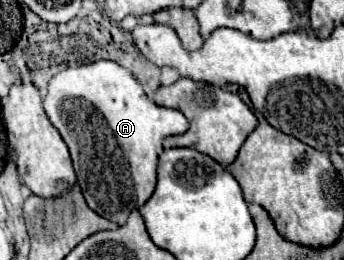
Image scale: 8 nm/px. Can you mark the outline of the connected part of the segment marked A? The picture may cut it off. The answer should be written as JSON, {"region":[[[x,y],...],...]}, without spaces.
{"region":[[[104,59],[82,67],[68,67],[54,75],[48,85],[48,95],[44,97],[44,111],[70,149],[76,177],[88,207],[96,211],[100,217],[118,225],[124,225],[130,211],[142,207],[152,197],[157,183],[157,164],[164,139],[188,131],[188,121],[178,109],[160,107],[154,101],[150,101],[138,79],[128,69]]]}

